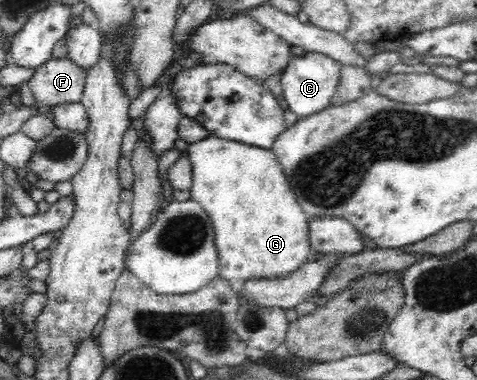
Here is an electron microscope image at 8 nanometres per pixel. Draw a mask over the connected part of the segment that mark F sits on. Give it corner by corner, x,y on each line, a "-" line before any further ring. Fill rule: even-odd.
53,58
32,73
28,79
28,85
35,97
35,101
41,105
53,108
63,103
81,102
87,72
79,64
75,64
69,58

